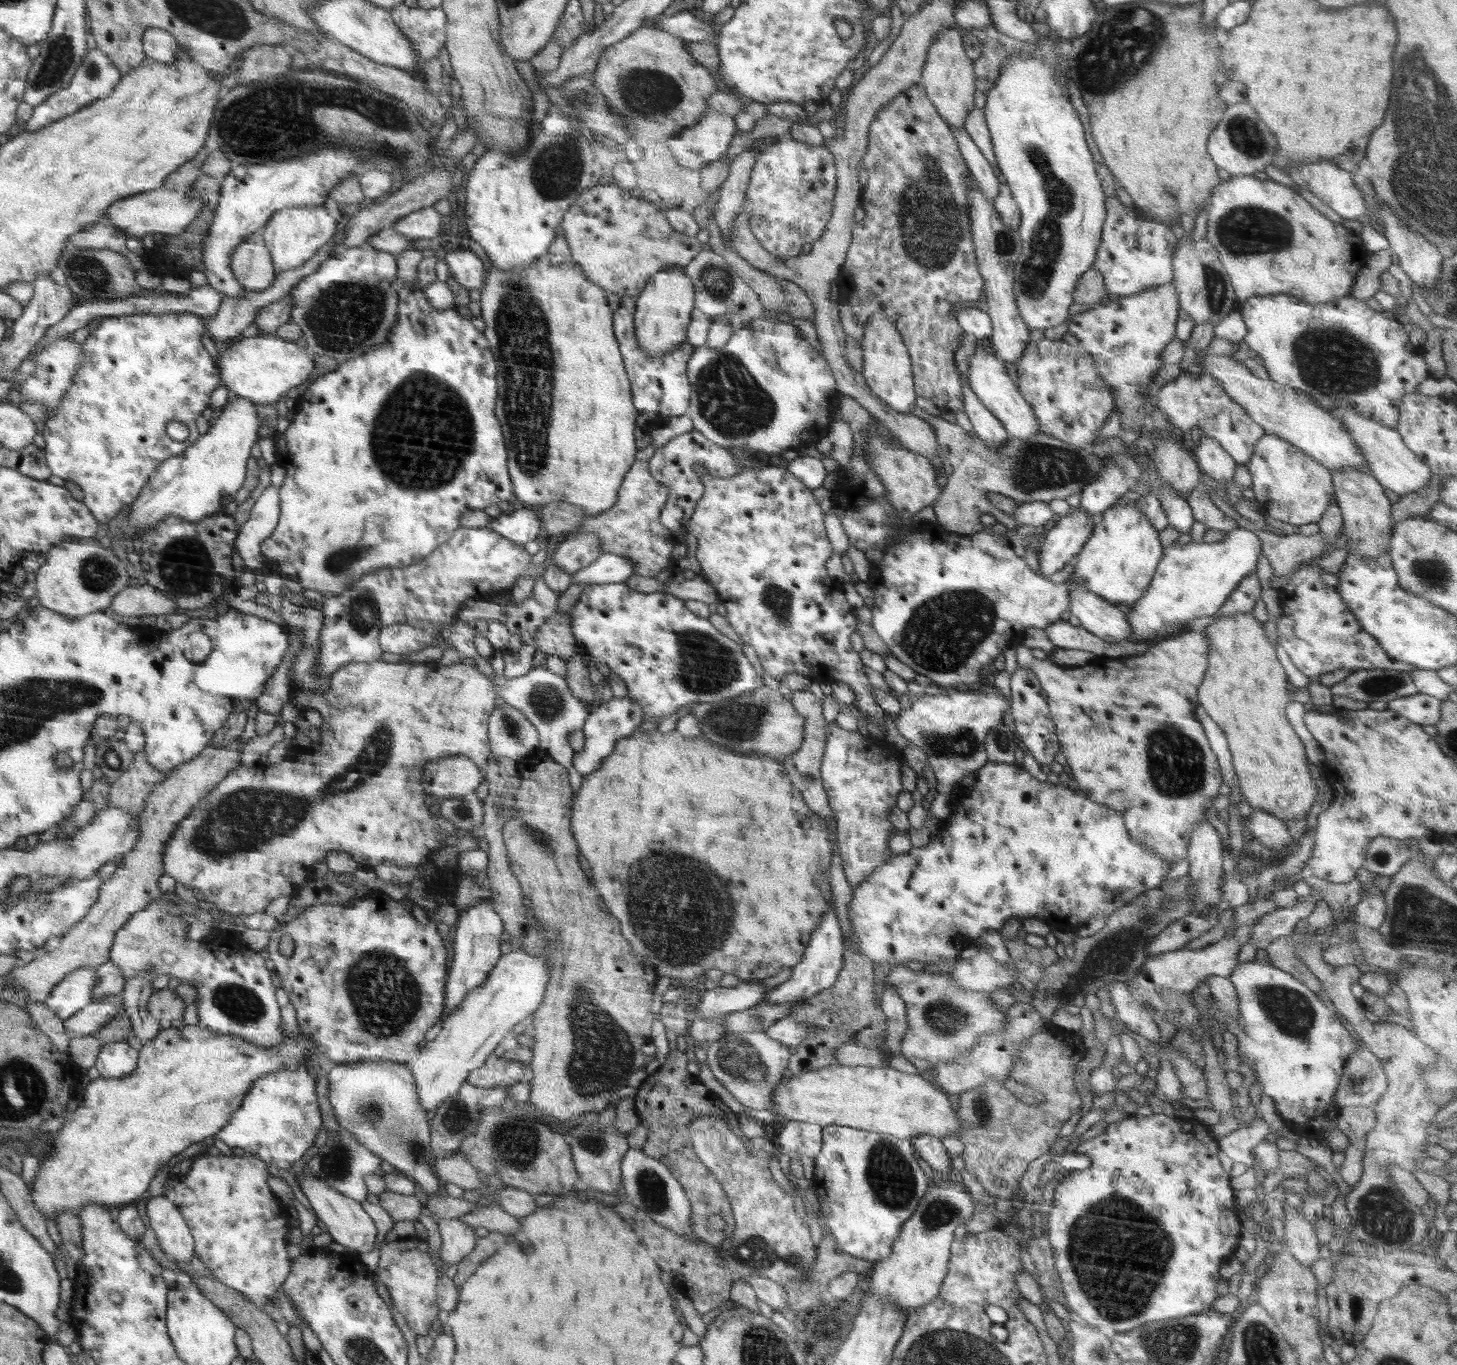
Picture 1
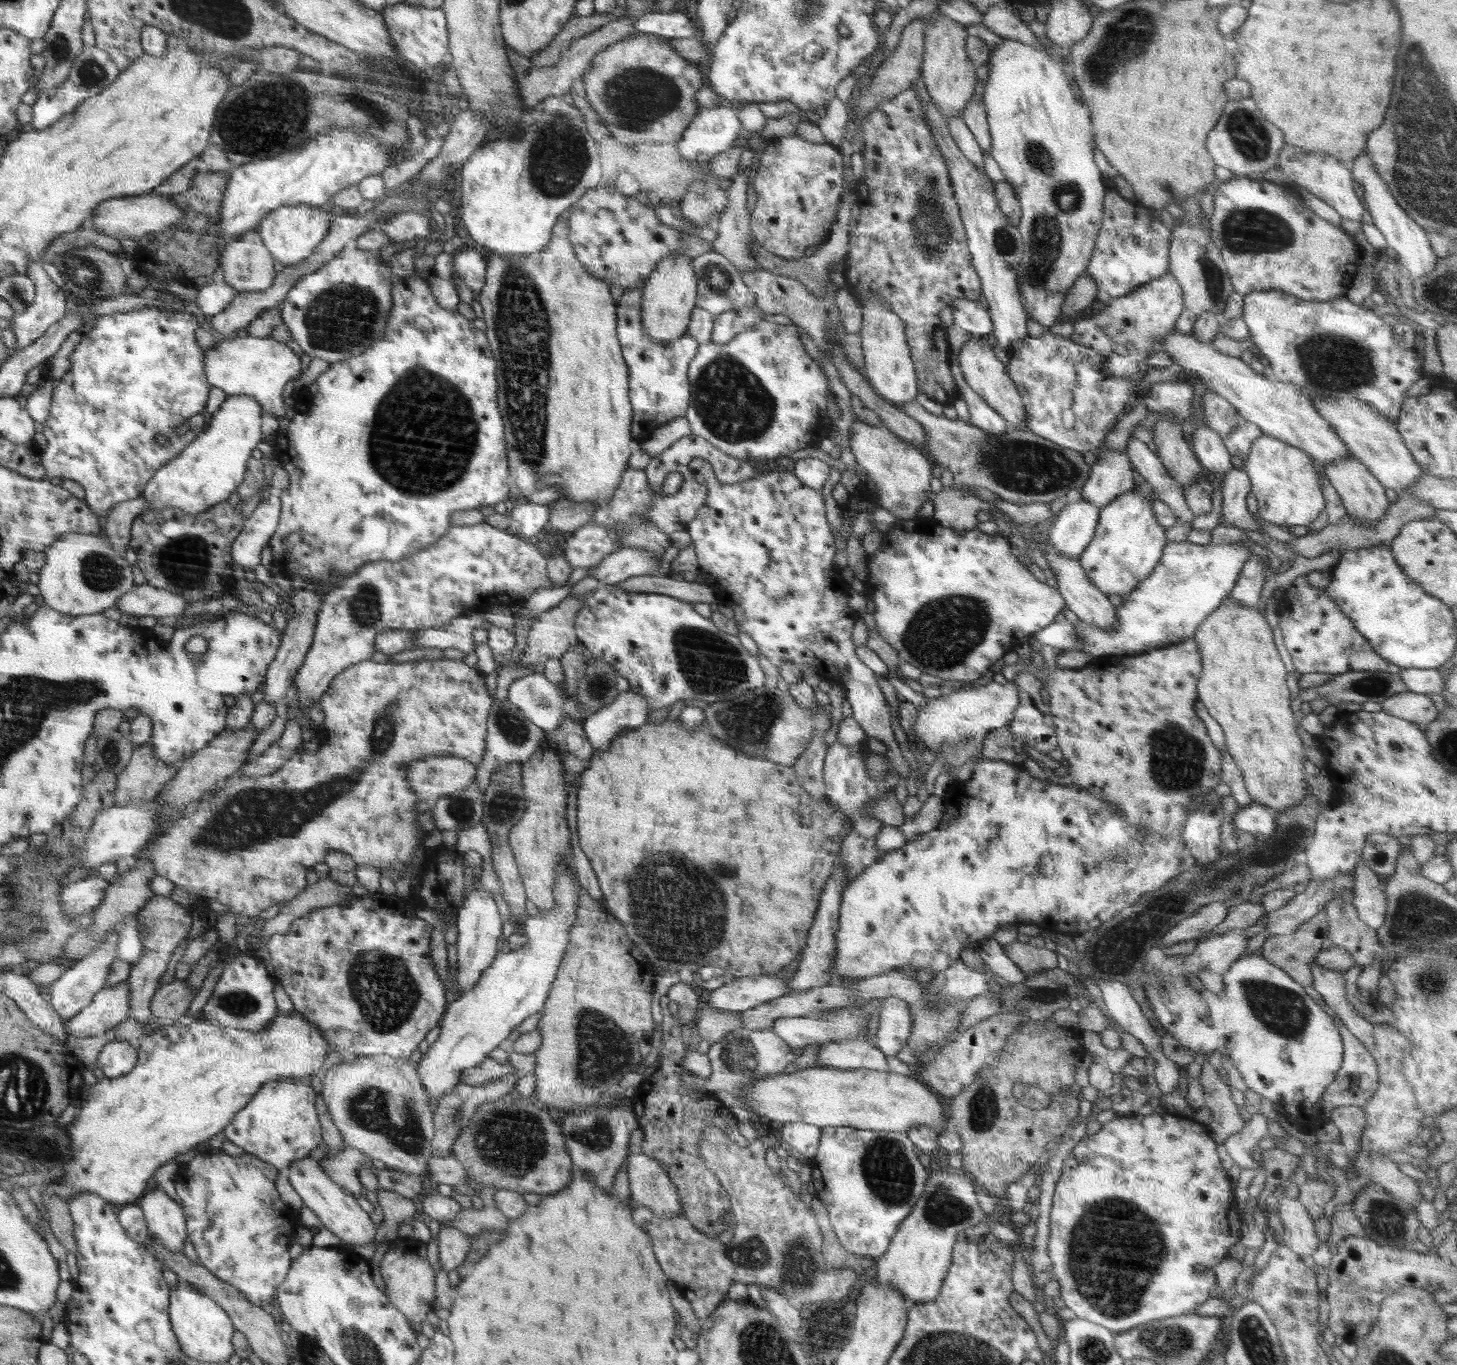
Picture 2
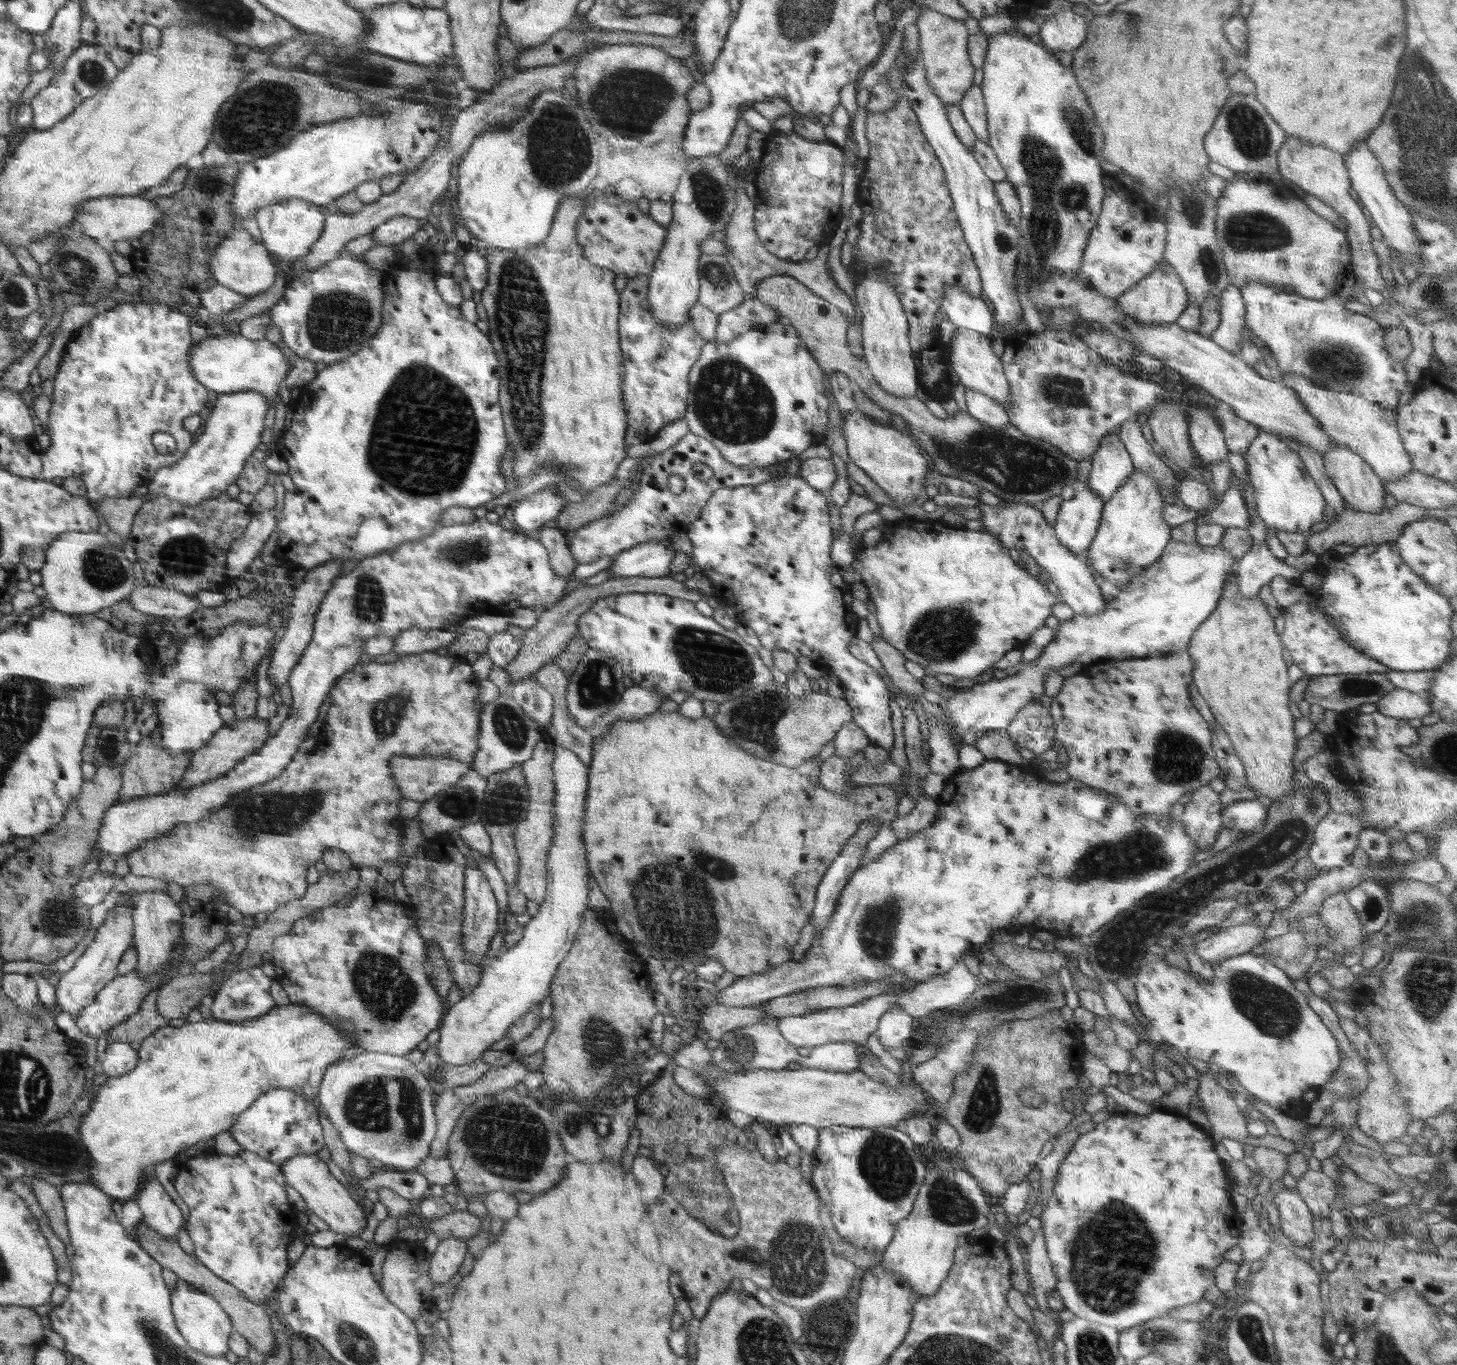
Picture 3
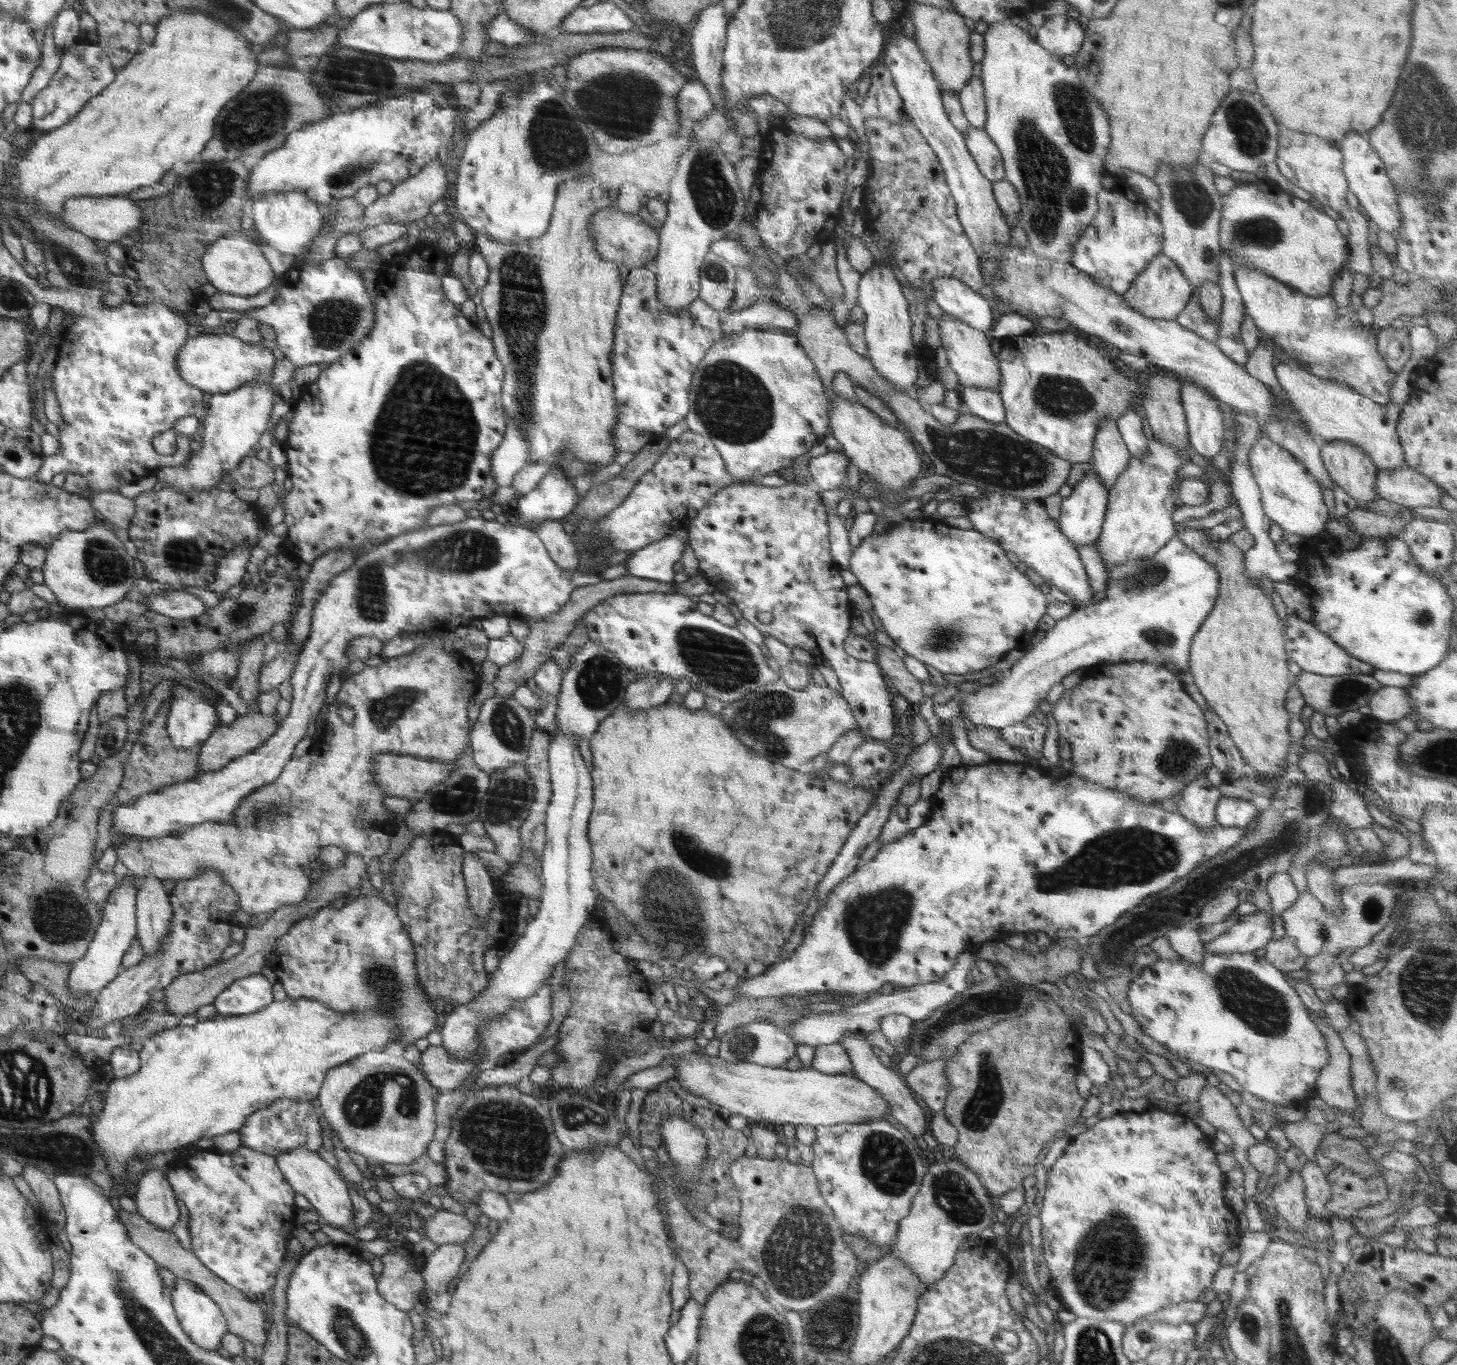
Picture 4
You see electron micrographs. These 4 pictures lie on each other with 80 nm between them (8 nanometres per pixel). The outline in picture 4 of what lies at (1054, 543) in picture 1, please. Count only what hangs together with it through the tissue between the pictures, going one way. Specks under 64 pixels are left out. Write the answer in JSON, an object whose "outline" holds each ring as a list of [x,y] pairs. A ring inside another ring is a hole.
{"outline":[[[1093,469],[1087,472],[1082,480],[1072,487],[1072,492],[1068,497],[1063,498],[1060,517],[1057,520],[1060,523],[1060,530],[1074,546],[1094,544],[1099,538],[1108,501],[1109,490]]]}

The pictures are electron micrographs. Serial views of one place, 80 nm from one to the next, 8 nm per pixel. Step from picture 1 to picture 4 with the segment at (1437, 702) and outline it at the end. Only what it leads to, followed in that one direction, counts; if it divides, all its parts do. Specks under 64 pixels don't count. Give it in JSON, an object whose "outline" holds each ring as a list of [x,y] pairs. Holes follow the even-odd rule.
{"outline":[[[1383,686],[1368,700],[1369,716],[1384,722],[1400,720],[1402,717],[1413,717],[1413,702],[1402,687]]]}

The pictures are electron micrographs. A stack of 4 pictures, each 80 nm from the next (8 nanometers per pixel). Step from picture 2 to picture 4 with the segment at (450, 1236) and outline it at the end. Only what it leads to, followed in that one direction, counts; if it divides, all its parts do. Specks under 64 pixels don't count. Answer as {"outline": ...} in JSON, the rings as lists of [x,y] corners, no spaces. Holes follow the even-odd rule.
{"outline":[[[462,1243],[443,1244],[425,1258],[424,1278],[428,1291],[446,1293],[452,1289],[452,1282],[458,1278],[460,1266],[466,1258]]]}

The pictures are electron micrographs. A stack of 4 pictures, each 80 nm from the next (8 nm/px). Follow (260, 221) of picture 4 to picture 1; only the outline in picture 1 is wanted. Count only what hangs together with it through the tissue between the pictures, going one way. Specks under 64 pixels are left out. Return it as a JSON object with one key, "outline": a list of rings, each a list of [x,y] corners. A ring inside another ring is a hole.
{"outline":[[[323,205],[283,208],[276,211],[263,226],[261,232],[271,251],[275,267],[281,271],[298,268],[314,258],[320,247],[330,242],[338,231],[338,220],[330,217]]]}

